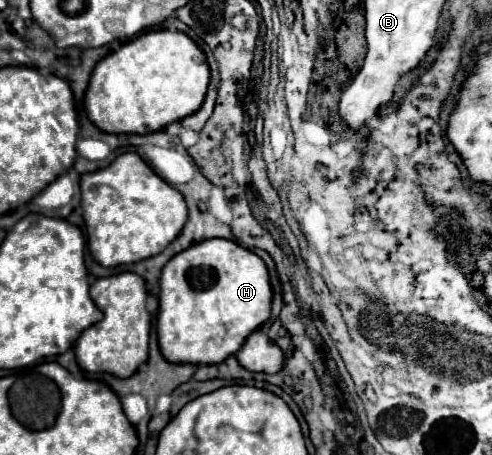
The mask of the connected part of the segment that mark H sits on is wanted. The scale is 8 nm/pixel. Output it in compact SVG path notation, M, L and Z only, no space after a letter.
M211 238L189 246L187 250L175 254L161 274L161 294L159 294L159 316L157 316L157 336L159 348L169 362L183 364L217 364L227 356L235 354L245 338L257 330L271 314L271 284L265 262L251 250L239 246L233 240Z

